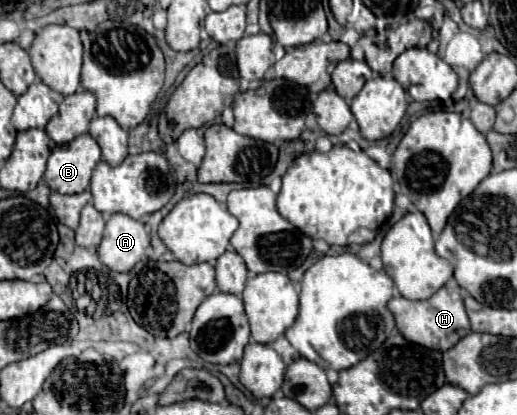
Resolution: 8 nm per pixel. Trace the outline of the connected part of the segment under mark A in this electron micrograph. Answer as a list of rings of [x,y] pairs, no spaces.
[[[115,213],[105,225],[103,239],[97,247],[99,261],[111,271],[125,273],[143,259],[149,249],[149,233],[141,221],[125,213]]]

